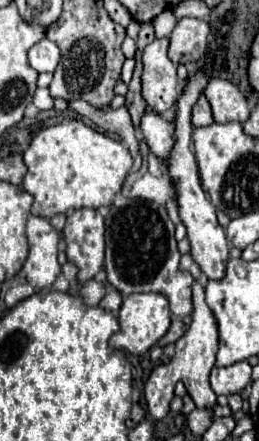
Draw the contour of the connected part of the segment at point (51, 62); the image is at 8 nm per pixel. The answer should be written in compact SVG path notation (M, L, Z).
M42 39L38 41L30 51L28 51L28 61L30 65L38 71L38 73L52 73L58 65L58 59L60 59L60 49L56 47L56 43L52 43L50 39Z

